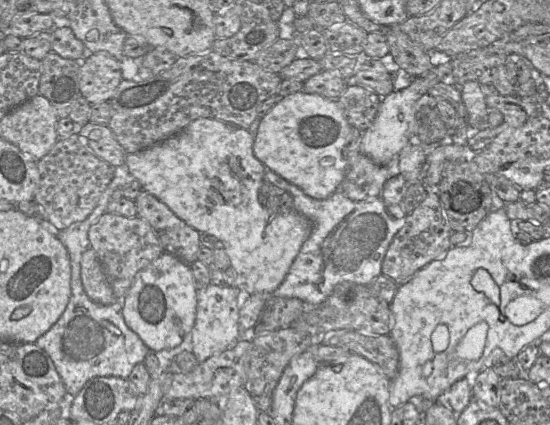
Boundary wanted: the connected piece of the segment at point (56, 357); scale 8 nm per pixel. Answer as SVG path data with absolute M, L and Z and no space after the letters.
M126 164L114 167L114 177L106 187L98 204L83 221L75 222L68 228L59 230L57 238L65 246L71 264L71 295L69 302L58 321L35 344L42 348L52 359L68 394L75 396L90 379L99 376L128 378L133 367L143 363L150 349L132 331L123 318L123 301L111 305L93 302L83 289L81 280L81 260L83 253L90 248L88 231L106 213L113 192L136 180Z

